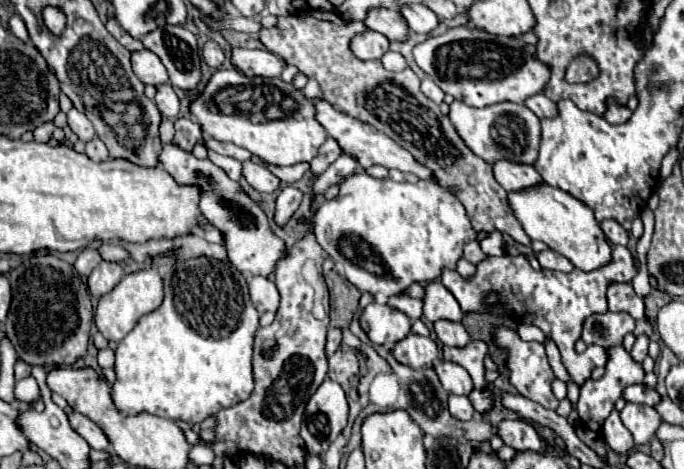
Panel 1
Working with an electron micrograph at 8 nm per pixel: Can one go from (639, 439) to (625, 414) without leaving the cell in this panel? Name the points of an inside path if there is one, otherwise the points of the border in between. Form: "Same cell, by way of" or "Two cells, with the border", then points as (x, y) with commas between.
Same cell, by way of (643, 424)

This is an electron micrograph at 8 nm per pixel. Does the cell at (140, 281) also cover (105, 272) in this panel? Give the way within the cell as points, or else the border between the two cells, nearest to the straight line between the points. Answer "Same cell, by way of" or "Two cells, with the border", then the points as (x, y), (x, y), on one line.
Two cells, with the border (99, 298), (112, 291), (127, 272)

